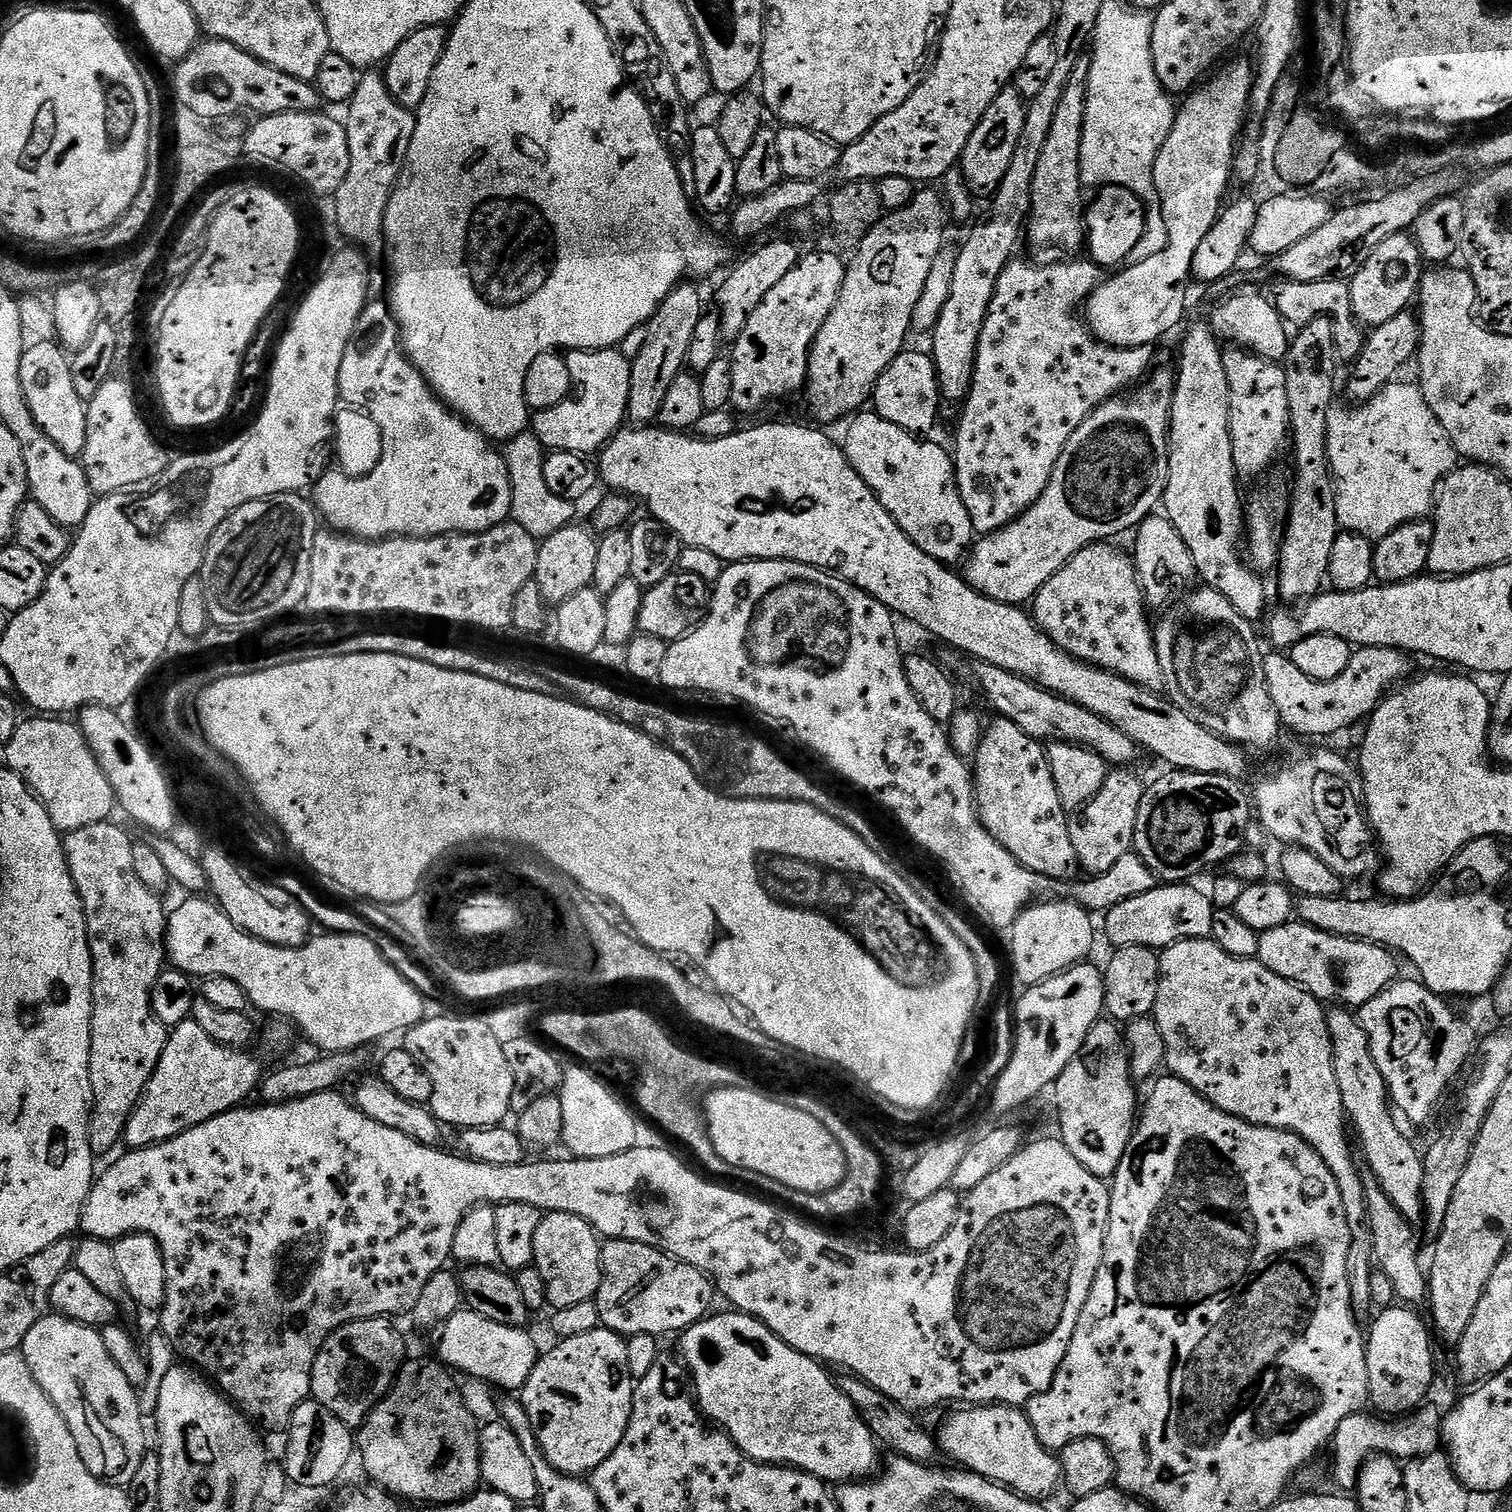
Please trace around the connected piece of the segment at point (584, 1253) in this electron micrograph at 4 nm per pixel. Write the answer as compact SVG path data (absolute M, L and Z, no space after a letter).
M549 1212L541 1219L538 1234L534 1234L534 1266L542 1274L542 1278L546 1278L546 1298L553 1309L569 1308L578 1306L578 1302L595 1300L604 1273L600 1261L601 1247L601 1237L585 1220L574 1214Z

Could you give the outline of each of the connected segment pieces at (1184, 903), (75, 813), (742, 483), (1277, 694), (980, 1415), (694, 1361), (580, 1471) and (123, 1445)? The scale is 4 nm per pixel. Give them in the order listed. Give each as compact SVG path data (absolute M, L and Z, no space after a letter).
M1168 882L1157 886L1146 894L1138 894L1138 898L1126 898L1126 902L1118 902L1103 917L1102 932L1108 935L1113 949L1126 946L1142 946L1153 950L1163 950L1179 940L1207 940L1211 937L1210 922L1214 922L1216 909L1212 907L1212 897L1207 891L1199 892L1188 882Z
M68 718L21 719L14 738L3 745L3 763L28 783L28 789L42 802L50 814L56 831L67 834L82 826L97 824L111 817L117 807L116 795L98 766L79 723Z
M760 424L757 428L746 429L745 432L744 429L738 430L726 438L702 440L693 438L683 432L674 432L659 426L625 426L600 449L598 453L598 476L603 483L605 480L612 487L609 489L613 493L635 498L637 501L640 499L652 511L649 512L651 519L658 520L666 525L679 538L681 545L710 550L710 554L718 554L718 558L725 562L735 562L737 560L789 560L790 562L802 562L806 566L822 568L825 572L833 573L841 576L844 580L850 581L855 588L861 588L866 594L870 594L878 602L882 602L882 606L886 606L897 617L905 616L910 623L925 628L930 635L937 636L942 643L949 644L950 647L957 648L960 652L965 652L968 658L981 660L987 664L998 666L1002 670L1010 670L1014 674L1024 676L1026 679L1031 680L1033 684L1038 684L1048 692L1054 693L1055 696L1066 698L1070 702L1074 702L1078 706L1106 718L1111 724L1118 726L1118 730L1122 730L1122 734L1129 736L1141 749L1146 748L1148 751L1153 752L1158 759L1165 760L1169 769L1197 772L1198 774L1218 774L1219 776L1233 778L1241 778L1240 776L1247 774L1249 753L1241 745L1231 744L1230 741L1223 740L1210 730L1206 730L1206 726L1194 722L1194 718L1190 718L1190 714L1183 712L1179 706L1173 704L1159 691L1143 688L1141 684L1135 684L1126 678L1122 678L1117 672L1108 672L1104 668L1096 668L1085 660L1075 660L1069 652L1058 647L1036 625L1035 620L1023 607L994 602L994 598L986 598L981 592L974 591L959 571L953 570L947 564L940 563L939 560L930 558L930 554L918 550L918 546L901 530L898 522L894 522L894 518L890 513L880 505L878 498L870 490L870 486L866 486L866 482L862 482L859 474L852 469L843 447L837 441L835 444L826 433L819 432L819 430L824 430L819 427L816 428L803 428L800 424Z
M1356 648L1350 658L1350 666L1338 674L1338 678L1329 680L1315 680L1302 674L1298 666L1294 666L1291 655L1280 650L1272 650L1265 655L1264 673L1270 690L1270 698L1280 715L1280 723L1285 729L1297 732L1300 736L1332 736L1335 732L1344 732L1351 724L1356 724L1360 719L1371 717L1381 700L1393 691L1401 682L1409 679L1412 664L1409 653L1400 652L1396 648Z
M982 1404L964 1406L938 1431L938 1448L950 1456L961 1469L977 1472L1012 1489L1019 1496L1037 1502L1047 1501L1047 1496L1062 1484L1059 1459L1038 1442L1034 1426L1028 1421L1027 1411L1007 1404Z
M727 1311L721 1316L712 1314L691 1324L679 1337L680 1352L684 1355L682 1360L690 1373L694 1400L701 1413L759 1464L796 1468L829 1486L860 1482L871 1477L877 1471L878 1441L839 1383L828 1377L829 1369L821 1361L813 1360L782 1342L782 1338L771 1332L761 1320L744 1312Z
M603 1326L590 1330L590 1334L560 1340L545 1356L543 1353L524 1384L522 1403L538 1438L538 1446L542 1446L550 1466L568 1476L581 1478L602 1466L602 1462L606 1462L606 1458L618 1450L618 1442L622 1442L626 1426L630 1426L633 1387L630 1366L626 1363L625 1337Z
M46 1314L34 1326L34 1330L26 1334L22 1355L38 1386L42 1386L44 1393L54 1402L70 1434L74 1434L74 1446L78 1446L78 1454L82 1462L86 1462L86 1470L104 1484L112 1484L116 1488L128 1485L138 1471L138 1466L142 1466L146 1451L144 1424L140 1421L140 1400L136 1397L137 1389L126 1382L126 1374L122 1374L122 1370L114 1366L110 1354L106 1354L106 1346L102 1346L99 1331L67 1320L59 1314Z

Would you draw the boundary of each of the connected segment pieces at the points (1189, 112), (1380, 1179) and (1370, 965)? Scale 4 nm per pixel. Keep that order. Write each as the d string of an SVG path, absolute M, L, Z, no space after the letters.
M1236 60L1233 64L1227 64L1225 63L1211 78L1205 79L1195 90L1187 93L1185 100L1188 101L1182 106L1179 105L1174 126L1152 167L1152 181L1158 190L1162 218L1170 225L1170 239L1166 250L1162 250L1162 254L1145 255L1143 257L1145 260L1140 260L1137 264L1129 263L1121 267L1115 274L1109 275L1112 276L1109 280L1107 277L1100 283L1086 301L1088 329L1104 344L1115 348L1147 348L1155 345L1155 340L1162 339L1167 332L1174 331L1180 323L1181 325L1185 323L1188 283L1193 283L1194 280L1192 275L1194 250L1198 250L1202 238L1210 234L1210 226L1214 226L1214 222L1225 207L1224 195L1228 192L1228 183L1234 180L1238 137L1246 124L1244 111L1247 113L1250 108L1254 79L1253 61Z
M1334 1010L1328 1012L1328 1029L1330 1030L1330 1038L1332 1039L1332 1053L1334 1054L1334 1074L1338 1077L1338 1090L1342 1090L1342 1106L1344 1107L1344 1113L1347 1114L1351 1127L1354 1129L1354 1134L1360 1138L1360 1144L1358 1140L1358 1146L1364 1150L1365 1156L1368 1158L1368 1164L1366 1160L1366 1166L1372 1170L1375 1181L1380 1185L1380 1188L1383 1189L1385 1194L1394 1202L1394 1206L1398 1206L1398 1210L1402 1210L1402 1214L1407 1220L1413 1222L1419 1221L1424 1214L1424 1199L1422 1198L1422 1180L1424 1178L1424 1158L1421 1152L1421 1149L1416 1149L1410 1141L1404 1137L1404 1132L1402 1129L1396 1125L1396 1120L1392 1117L1393 1109L1390 1107L1390 1097L1388 1095L1388 1087L1386 1082L1382 1078L1382 1070L1378 1070L1378 1062L1374 1062L1374 1054L1370 1050L1370 1038L1366 1034L1366 1030L1361 1026L1358 1019L1357 1013L1352 1010L1336 1010L1340 1012L1334 1012Z
M1289 922L1261 932L1258 959L1266 970L1274 970L1278 978L1294 982L1321 1002L1337 1000L1340 1006L1370 1002L1370 998L1389 988L1398 976L1397 957L1384 945L1342 938L1299 922Z

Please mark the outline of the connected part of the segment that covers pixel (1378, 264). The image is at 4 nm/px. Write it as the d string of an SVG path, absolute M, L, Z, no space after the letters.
M1400 233L1378 246L1359 272L1351 277L1351 308L1357 321L1368 328L1388 322L1398 313L1405 311L1415 292L1419 289L1420 277L1424 272L1424 259L1415 239L1409 233Z

